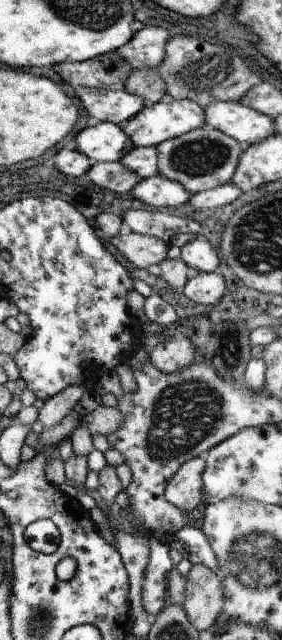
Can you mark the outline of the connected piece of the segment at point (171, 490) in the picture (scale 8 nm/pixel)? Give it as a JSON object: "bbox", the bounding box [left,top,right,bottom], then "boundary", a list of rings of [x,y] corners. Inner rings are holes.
{"bbox":[164,456,205,512],"boundary":[[[205,456],[194,457],[187,460],[168,480],[164,498],[174,506],[180,508],[180,512],[192,512],[195,508],[204,502],[202,494],[202,474],[205,469]]]}

